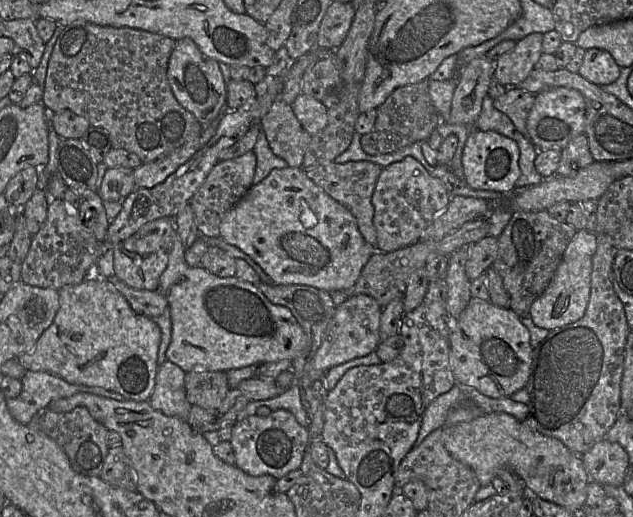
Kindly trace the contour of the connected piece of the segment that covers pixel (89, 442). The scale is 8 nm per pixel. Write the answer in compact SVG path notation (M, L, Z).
M46 407L37 411L26 426L53 439L63 449L75 472L88 477L100 477L109 449L106 442L109 430L95 420L87 408L76 407L70 412L56 413Z

